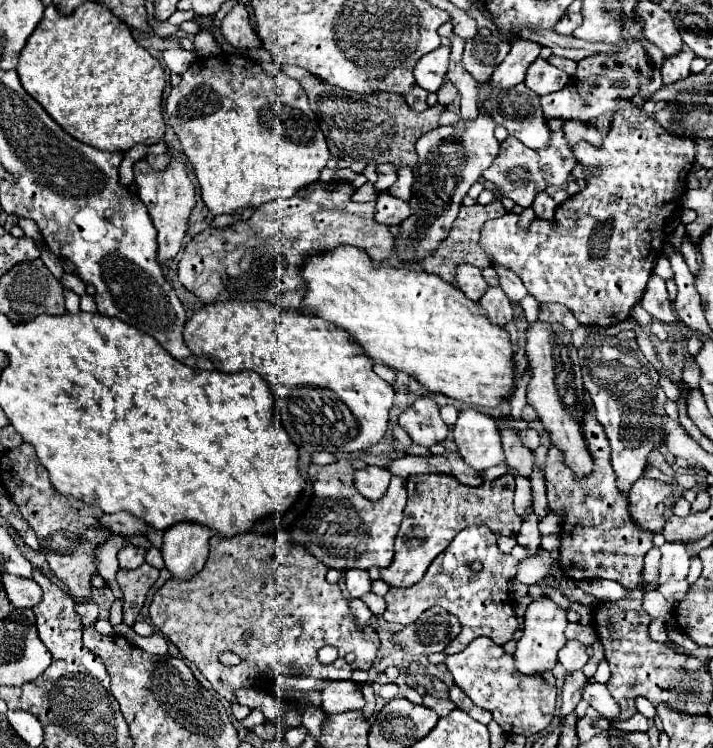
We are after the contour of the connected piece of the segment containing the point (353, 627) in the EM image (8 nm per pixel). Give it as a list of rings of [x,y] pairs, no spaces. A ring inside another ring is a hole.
[[[251,532],[235,534],[231,538],[213,534],[209,548],[211,552],[203,570],[189,580],[169,578],[153,596],[149,614],[163,636],[173,642],[185,658],[199,666],[203,676],[225,700],[235,702],[233,692],[237,688],[267,688],[267,680],[273,680],[275,686],[285,690],[279,700],[285,704],[287,714],[279,722],[275,722],[285,732],[287,728],[301,724],[301,712],[295,706],[299,698],[309,698],[313,704],[321,706],[321,680],[343,680],[351,678],[351,670],[355,668],[371,668],[379,648],[377,632],[357,626],[349,610],[349,600],[343,598],[337,584],[329,584],[325,580],[327,568],[315,556],[307,554],[305,548],[291,544],[291,540],[285,536],[269,538]],[[245,632],[251,634],[249,642],[243,642]],[[327,644],[335,646],[339,650],[339,656],[331,664],[321,664],[317,652]],[[221,652],[239,654],[243,662],[239,666],[223,666],[219,662]]]

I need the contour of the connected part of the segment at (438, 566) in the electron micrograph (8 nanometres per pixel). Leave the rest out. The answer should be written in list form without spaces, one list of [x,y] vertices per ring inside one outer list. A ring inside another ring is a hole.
[[[467,526],[451,540],[451,546],[447,546],[447,550],[443,550],[443,554],[439,554],[435,562],[431,562],[425,576],[417,584],[409,588],[391,588],[385,594],[387,610],[383,618],[387,622],[407,626],[415,622],[421,612],[437,604],[449,614],[457,616],[461,624],[459,636],[443,650],[445,654],[457,654],[477,636],[489,636],[503,646],[519,628],[517,616],[511,606],[511,596],[507,592],[507,584],[515,578],[515,572],[517,560],[499,550],[495,534],[487,526]],[[473,562],[481,564],[479,572],[471,570]]]

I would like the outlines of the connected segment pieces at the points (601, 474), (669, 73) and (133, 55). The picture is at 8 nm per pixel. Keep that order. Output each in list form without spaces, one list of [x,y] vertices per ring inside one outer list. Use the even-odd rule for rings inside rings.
[[[591,410],[583,414],[581,432],[593,458],[591,474],[583,478],[575,476],[575,472],[563,462],[563,452],[555,444],[551,444],[545,462],[549,510],[557,512],[563,518],[563,542],[559,548],[561,568],[565,576],[573,580],[607,578],[623,584],[629,590],[641,590],[643,558],[653,546],[653,534],[649,530],[641,530],[631,518],[629,496],[625,492],[619,492],[617,488],[617,474],[611,466],[609,438],[605,436],[603,426],[597,422]]]
[[[683,48],[675,56],[667,56],[661,66],[663,84],[671,84],[671,82],[677,82],[679,78],[685,78],[689,74],[689,66],[691,66],[693,58],[695,58],[695,54],[691,54],[691,50],[687,50],[687,48]]]
[[[85,2],[73,14],[61,14],[55,4],[49,4],[19,56],[17,74],[23,88],[67,134],[93,148],[125,154],[135,144],[157,144],[165,136],[161,106],[165,70],[159,60],[137,44],[129,26],[99,2]]]

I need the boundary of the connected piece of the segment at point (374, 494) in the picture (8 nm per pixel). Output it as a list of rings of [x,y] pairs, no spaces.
[[[367,466],[365,470],[355,472],[355,488],[361,496],[369,500],[379,500],[387,494],[391,474],[379,466]]]

